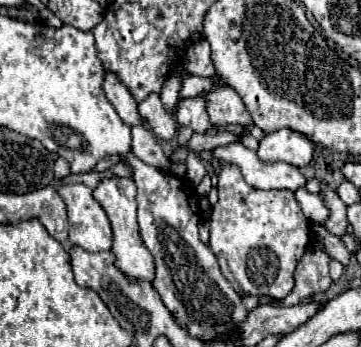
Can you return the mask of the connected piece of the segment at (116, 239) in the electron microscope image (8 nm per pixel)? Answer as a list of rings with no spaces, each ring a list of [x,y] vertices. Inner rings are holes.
[[[105,177],[99,181],[99,185],[93,189],[93,197],[99,201],[99,205],[105,209],[111,227],[113,227],[113,253],[117,257],[117,267],[131,279],[147,279],[151,281],[155,275],[155,265],[151,253],[143,247],[143,241],[139,237],[137,227],[137,185],[133,179],[125,177]]]

